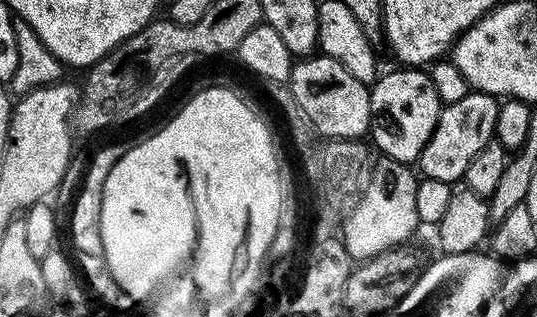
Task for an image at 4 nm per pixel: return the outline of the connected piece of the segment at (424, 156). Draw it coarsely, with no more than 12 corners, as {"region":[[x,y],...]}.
{"region":[[500,101],[442,105],[417,168],[447,185],[492,143]]}

